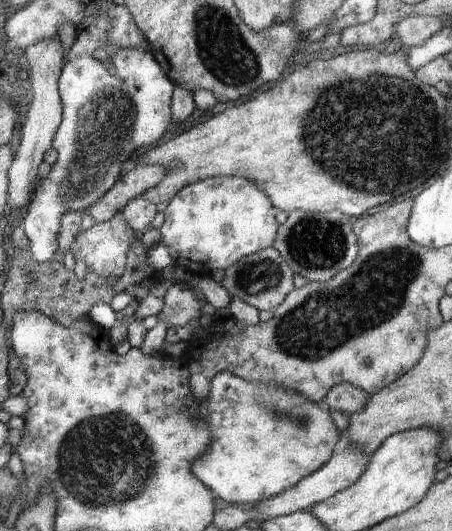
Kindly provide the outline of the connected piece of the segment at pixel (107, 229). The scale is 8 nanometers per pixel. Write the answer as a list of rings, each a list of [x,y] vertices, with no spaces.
[[[122,212],[116,213],[106,222],[97,222],[90,229],[79,232],[70,245],[74,257],[81,257],[88,266],[104,278],[118,278],[125,271],[125,259],[129,245],[136,239],[140,239],[140,234],[130,228],[123,217]]]

